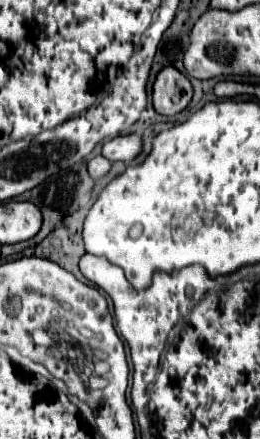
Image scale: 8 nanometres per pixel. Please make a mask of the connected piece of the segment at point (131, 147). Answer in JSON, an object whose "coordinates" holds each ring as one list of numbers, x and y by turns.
{"coordinates":[[121,135,103,145,103,157,109,161,133,161,143,149,143,135]]}

